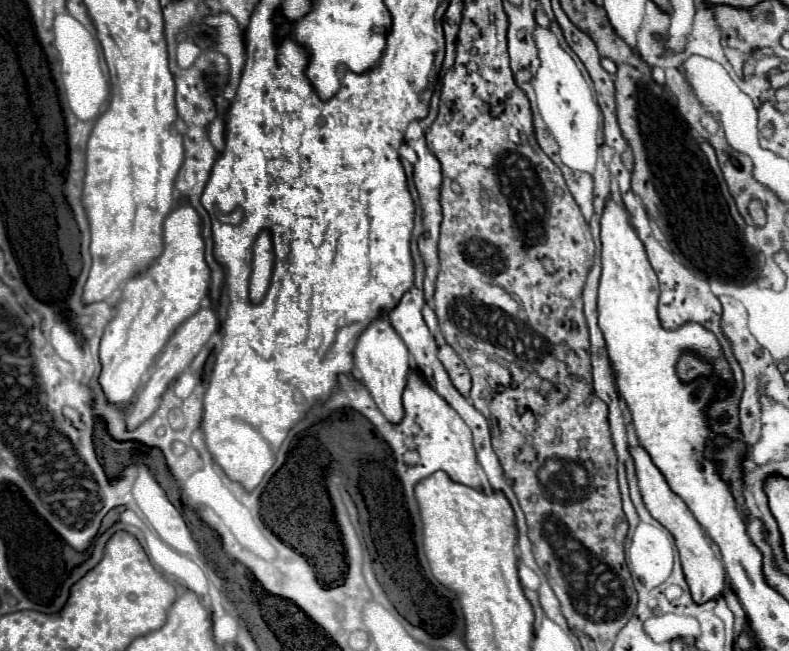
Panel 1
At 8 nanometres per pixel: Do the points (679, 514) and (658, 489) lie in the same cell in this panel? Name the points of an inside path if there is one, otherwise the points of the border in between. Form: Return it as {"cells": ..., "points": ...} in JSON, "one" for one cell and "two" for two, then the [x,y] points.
{"cells":"one","points":[[664,505]]}

